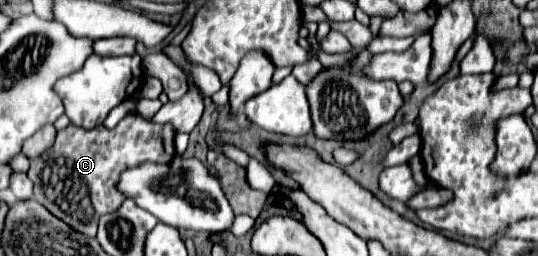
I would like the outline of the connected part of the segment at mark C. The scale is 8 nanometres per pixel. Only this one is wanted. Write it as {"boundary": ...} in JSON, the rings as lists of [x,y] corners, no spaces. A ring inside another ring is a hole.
{"boundary":[[[129,113],[117,123],[115,129],[99,125],[87,131],[67,125],[57,131],[55,143],[47,151],[31,159],[27,175],[33,181],[33,199],[75,231],[95,237],[99,217],[115,211],[125,199],[115,187],[117,175],[125,167],[135,167],[141,161],[169,163],[175,155],[173,139],[175,131],[171,123],[153,123],[139,113]]]}

